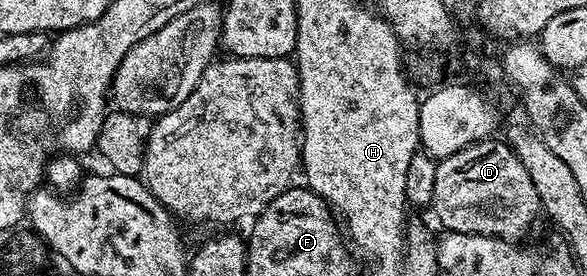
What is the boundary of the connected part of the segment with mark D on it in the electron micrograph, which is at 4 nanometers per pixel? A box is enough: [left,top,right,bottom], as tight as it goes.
[430,137,541,244]

